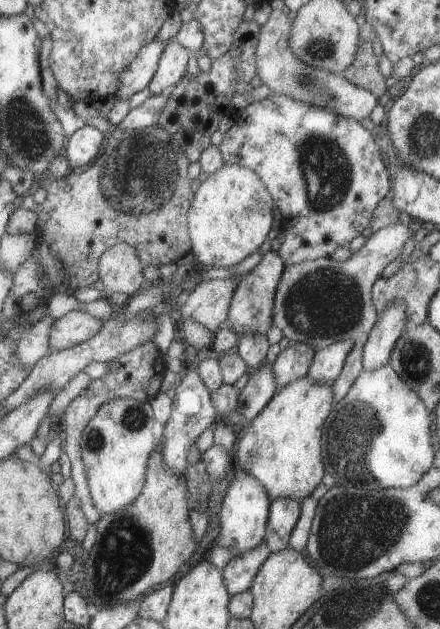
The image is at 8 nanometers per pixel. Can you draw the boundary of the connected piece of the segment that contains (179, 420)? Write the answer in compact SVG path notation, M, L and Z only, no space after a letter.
M198 370L189 372L176 388L176 395L172 399L172 411L169 420L164 425L164 431L159 443L162 444L162 457L166 465L170 468L171 473L177 476L183 475L190 462L188 461L188 450L191 445L195 444L197 438L207 430L215 426L215 421L219 416L211 398L211 392L205 386L204 380L199 376Z

